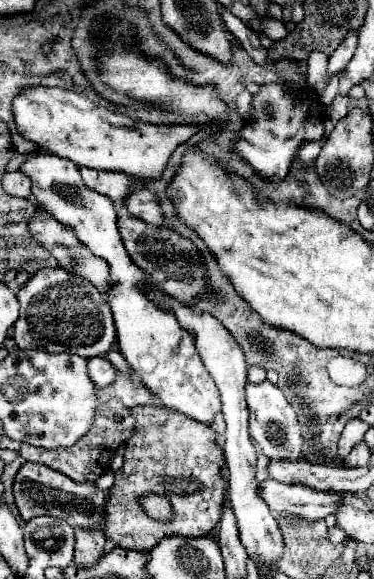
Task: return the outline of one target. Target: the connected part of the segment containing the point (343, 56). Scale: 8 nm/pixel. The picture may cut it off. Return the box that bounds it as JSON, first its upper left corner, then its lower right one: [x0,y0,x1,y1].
[328,31,358,75]

